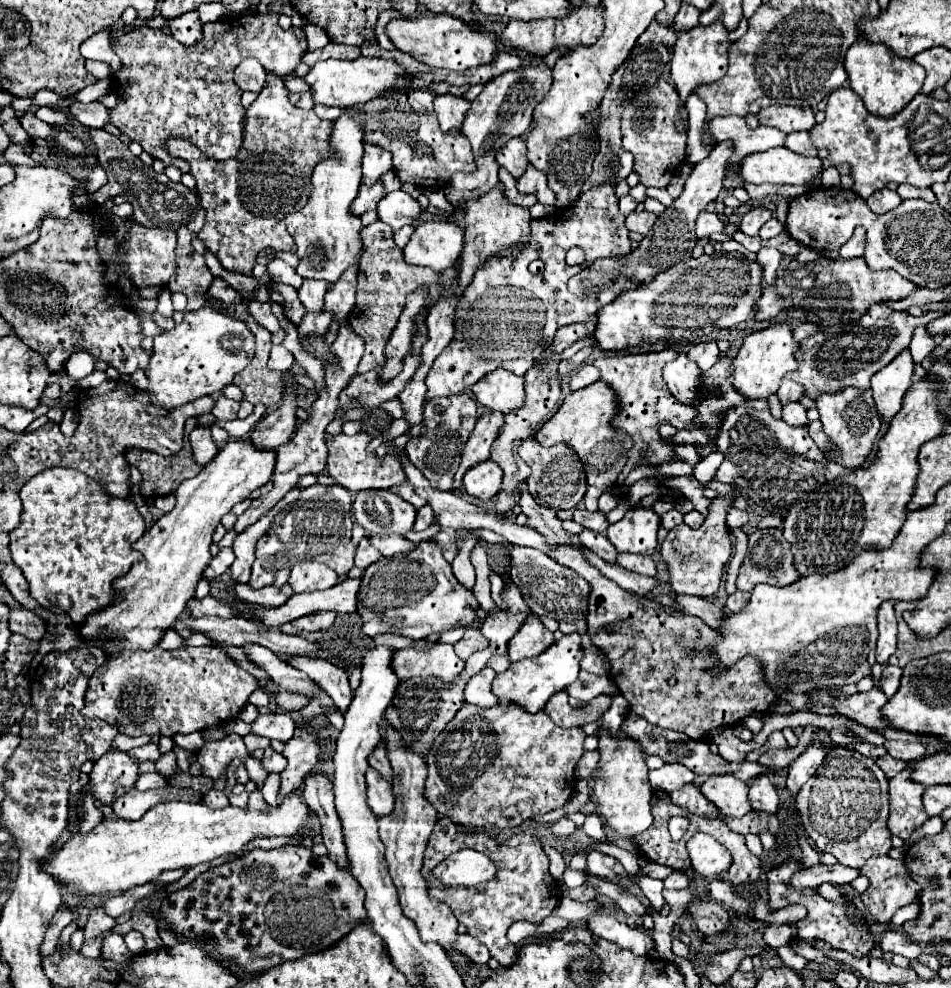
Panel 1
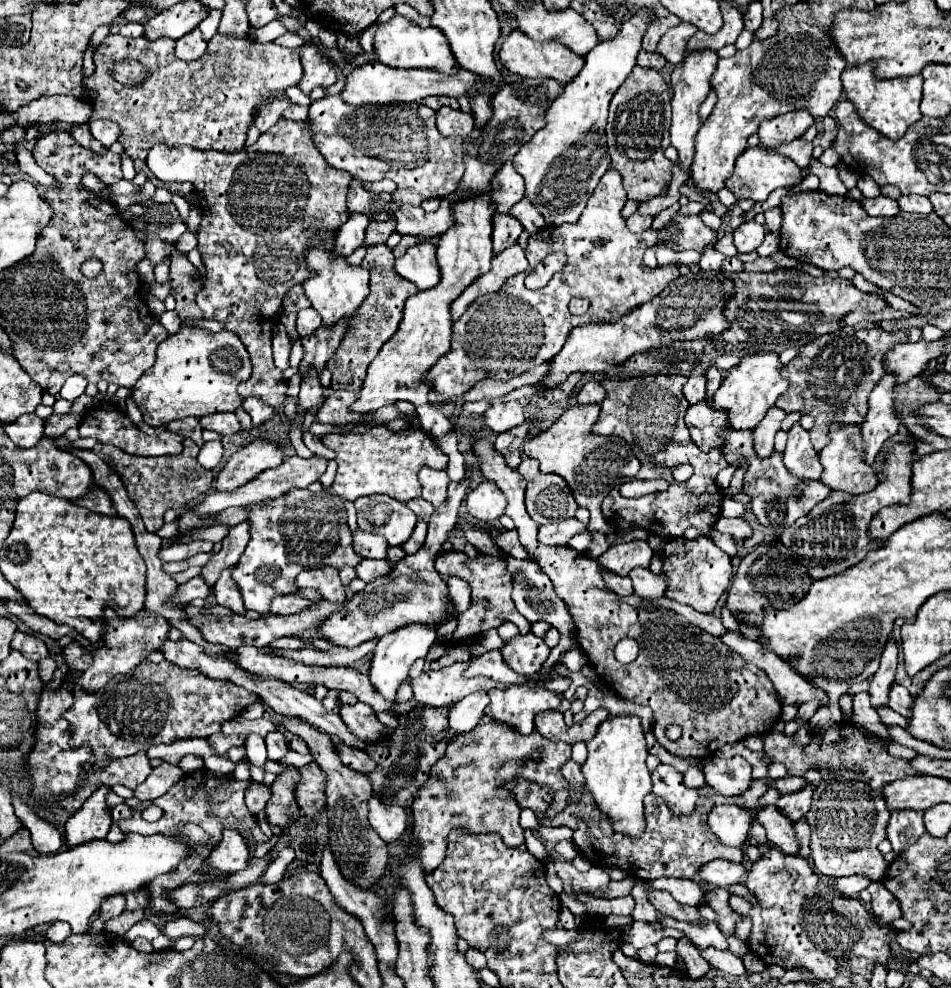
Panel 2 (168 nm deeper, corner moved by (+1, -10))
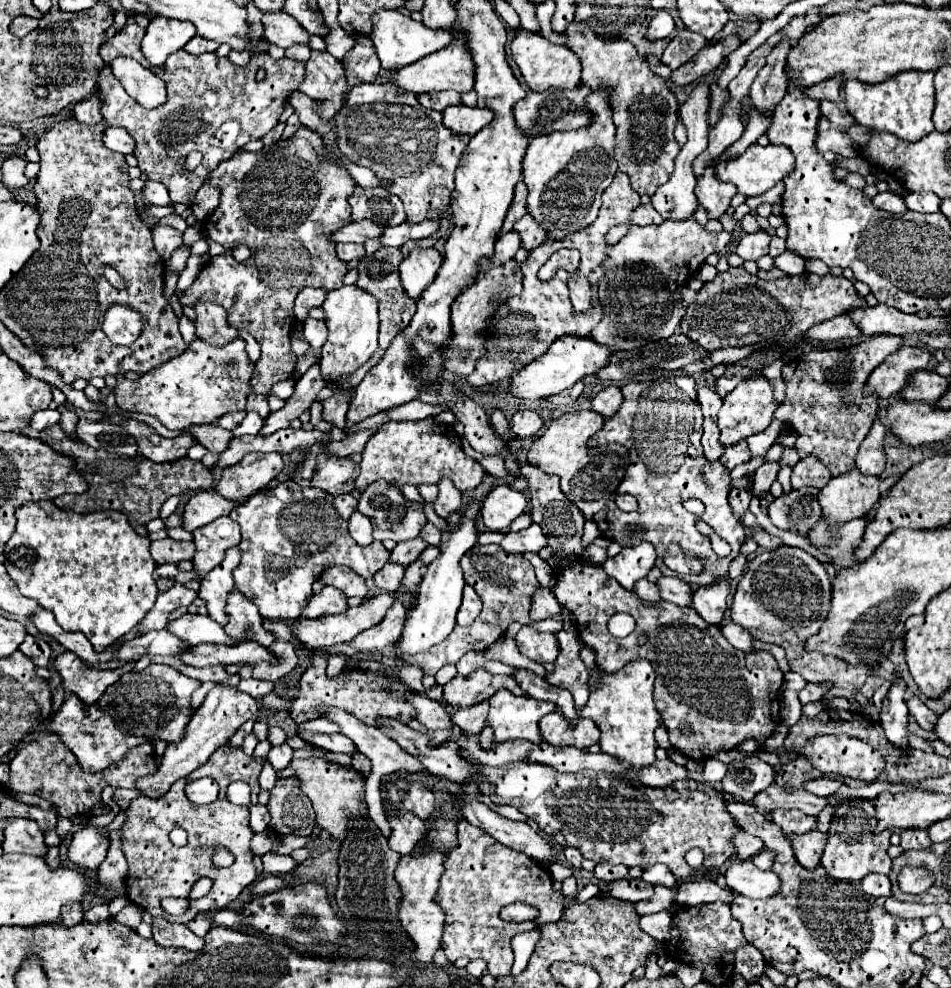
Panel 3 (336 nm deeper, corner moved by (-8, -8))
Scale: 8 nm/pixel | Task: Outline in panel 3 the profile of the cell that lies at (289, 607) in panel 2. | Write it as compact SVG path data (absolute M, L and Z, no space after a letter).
M324 587L318 595L312 595L308 605L302 611L302 617L322 617L322 615L334 615L344 613L348 609L346 595L340 589Z

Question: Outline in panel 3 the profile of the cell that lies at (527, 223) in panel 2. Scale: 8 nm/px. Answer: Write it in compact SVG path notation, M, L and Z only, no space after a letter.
M528 213L520 221L516 221L514 231L520 235L520 243L522 243L520 247L526 249L528 253L538 245L542 245L542 241L546 239L546 231L540 229L540 225Z

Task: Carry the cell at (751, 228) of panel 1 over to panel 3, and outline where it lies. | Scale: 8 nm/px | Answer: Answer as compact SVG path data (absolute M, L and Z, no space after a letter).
M758 231L758 233L750 233L744 235L738 243L736 253L744 259L744 261L758 261L762 255L768 255L768 243L770 243L770 235L766 231Z

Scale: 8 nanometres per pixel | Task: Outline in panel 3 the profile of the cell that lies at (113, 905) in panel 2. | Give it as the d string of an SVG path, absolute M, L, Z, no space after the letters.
M118 833L112 835L112 845L108 849L108 857L104 859L104 863L98 869L98 879L102 885L106 885L108 889L118 891L118 895L124 895L124 877L128 871L126 859L120 853L120 845L118 845Z

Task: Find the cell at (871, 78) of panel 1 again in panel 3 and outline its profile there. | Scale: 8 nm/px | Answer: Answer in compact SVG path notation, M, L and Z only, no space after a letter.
M902 71L894 77L868 85L862 81L846 81L844 83L844 103L848 113L856 119L856 123L866 125L874 131L888 131L902 141L920 141L924 135L934 131L932 111L934 111L934 71Z

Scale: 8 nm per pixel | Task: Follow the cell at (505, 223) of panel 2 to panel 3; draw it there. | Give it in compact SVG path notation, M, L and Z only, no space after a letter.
M512 231L512 233L506 233L506 235L498 237L494 245L494 257L482 258L479 263L480 270L488 271L492 267L497 267L502 263L506 263L506 261L510 261L510 259L514 259L518 249L520 249L518 233Z

